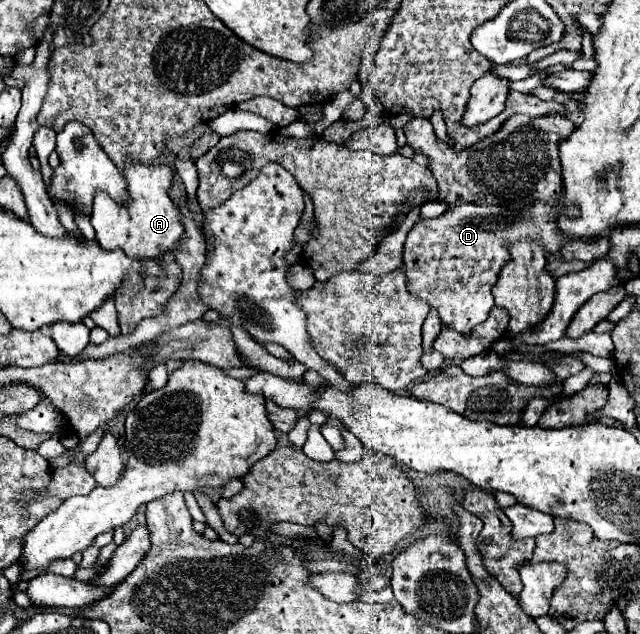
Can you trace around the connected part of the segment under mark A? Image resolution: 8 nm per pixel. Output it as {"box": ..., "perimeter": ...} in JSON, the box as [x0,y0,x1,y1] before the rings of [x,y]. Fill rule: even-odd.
{"box":[90,163,184,259],"perimeter":[[[128,163],[122,173],[128,181],[132,201],[126,207],[120,207],[106,193],[96,195],[90,217],[92,227],[96,229],[96,241],[102,249],[122,249],[132,259],[156,259],[172,253],[184,235],[180,211],[168,197],[172,169],[166,165]]]}

